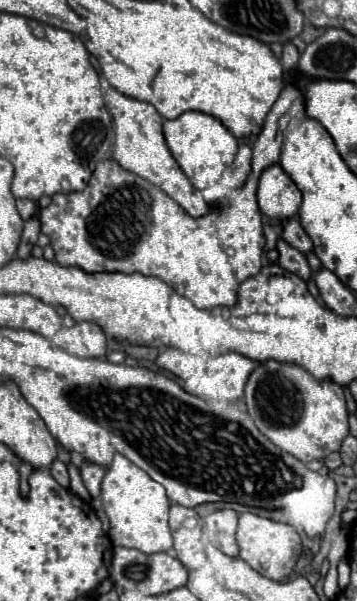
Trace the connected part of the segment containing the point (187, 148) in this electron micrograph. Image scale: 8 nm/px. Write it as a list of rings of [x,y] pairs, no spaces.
[[[186,111],[178,115],[176,119],[166,119],[164,121],[164,139],[166,145],[184,171],[184,175],[192,181],[196,189],[204,189],[208,185],[214,185],[224,169],[232,165],[236,151],[238,151],[238,141],[236,137],[212,115],[200,113],[200,111]]]

